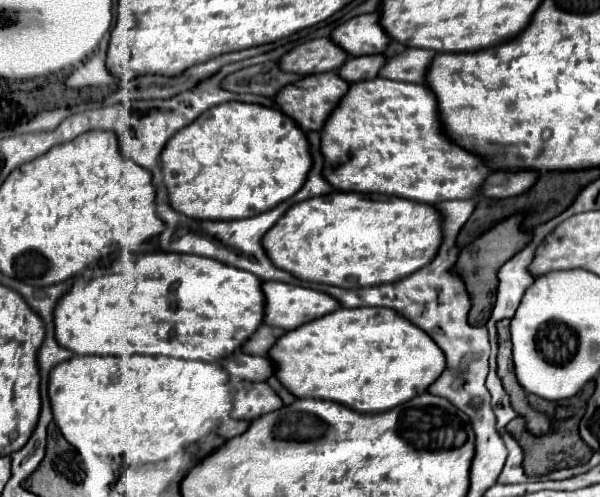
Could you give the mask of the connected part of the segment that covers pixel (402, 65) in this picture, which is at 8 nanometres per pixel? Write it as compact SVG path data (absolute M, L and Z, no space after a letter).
M407 48L405 52L387 60L379 76L389 80L403 80L413 84L425 84L429 64L437 52L423 48Z

